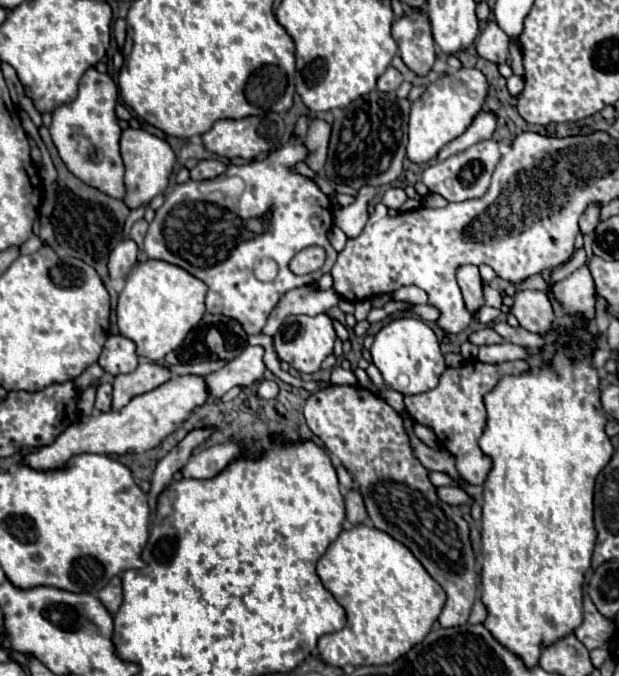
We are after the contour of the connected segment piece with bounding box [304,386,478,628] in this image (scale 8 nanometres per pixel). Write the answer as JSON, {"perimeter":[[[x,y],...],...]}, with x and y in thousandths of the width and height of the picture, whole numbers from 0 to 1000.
{"perimeter":[[[533,571],[507,580],[494,592],[491,615],[530,669],[569,701],[604,781],[649,802],[717,870],[724,888],[708,920],[717,929],[753,923],[772,867],[759,781],[740,749],[711,740],[708,722],[695,713],[695,698],[682,692],[662,663],[649,615],[611,583],[582,571]]]}

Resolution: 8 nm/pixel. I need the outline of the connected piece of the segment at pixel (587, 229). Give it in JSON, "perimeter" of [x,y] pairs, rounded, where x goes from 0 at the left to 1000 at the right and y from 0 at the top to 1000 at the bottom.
{"perimeter":[[[953,305],[953,308],[943,314],[943,320],[937,322],[937,343],[940,343],[943,349],[960,343],[960,337],[963,337],[963,331],[966,331],[966,314],[969,314],[966,305]]]}

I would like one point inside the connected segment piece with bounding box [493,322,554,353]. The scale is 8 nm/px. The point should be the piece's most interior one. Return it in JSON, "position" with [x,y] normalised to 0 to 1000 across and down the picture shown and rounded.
{"position":[840,497]}

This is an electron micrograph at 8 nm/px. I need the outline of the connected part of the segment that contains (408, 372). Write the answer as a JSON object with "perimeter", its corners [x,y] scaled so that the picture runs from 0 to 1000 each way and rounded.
{"perimeter":[[[640,470],[617,482],[604,497],[604,509],[598,515],[604,541],[617,550],[624,568],[643,580],[656,583],[682,583],[698,577],[708,568],[711,553],[721,547],[717,524],[711,518],[711,506],[704,494],[675,470]]]}

